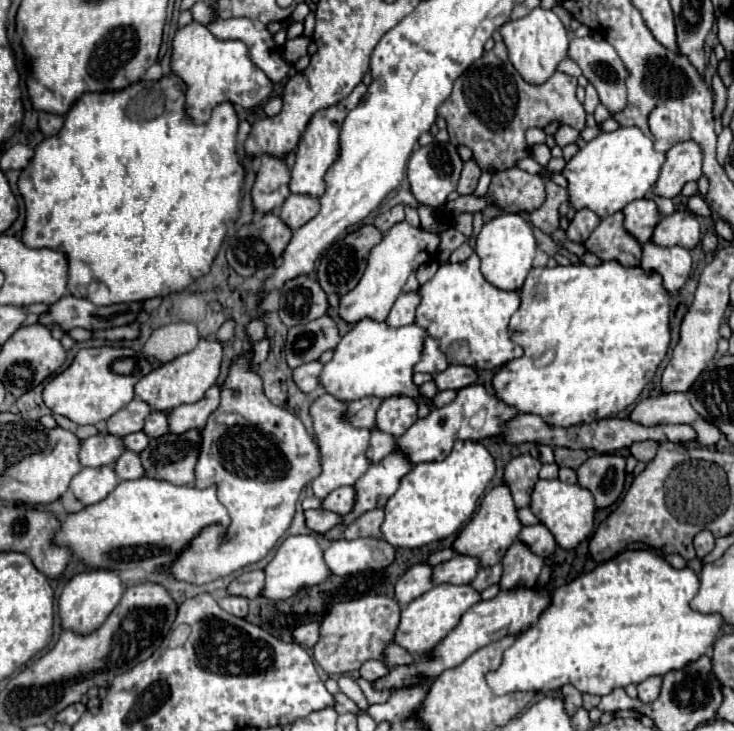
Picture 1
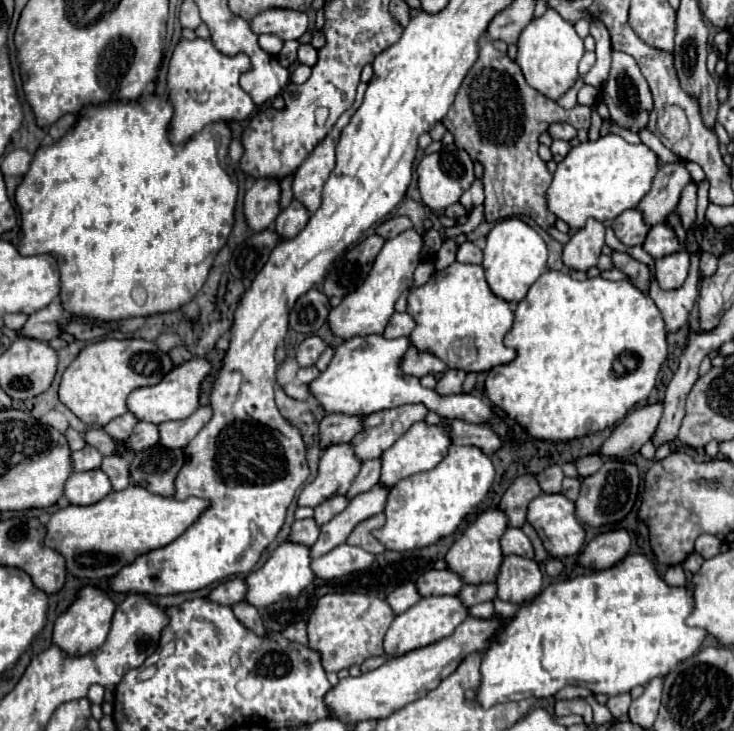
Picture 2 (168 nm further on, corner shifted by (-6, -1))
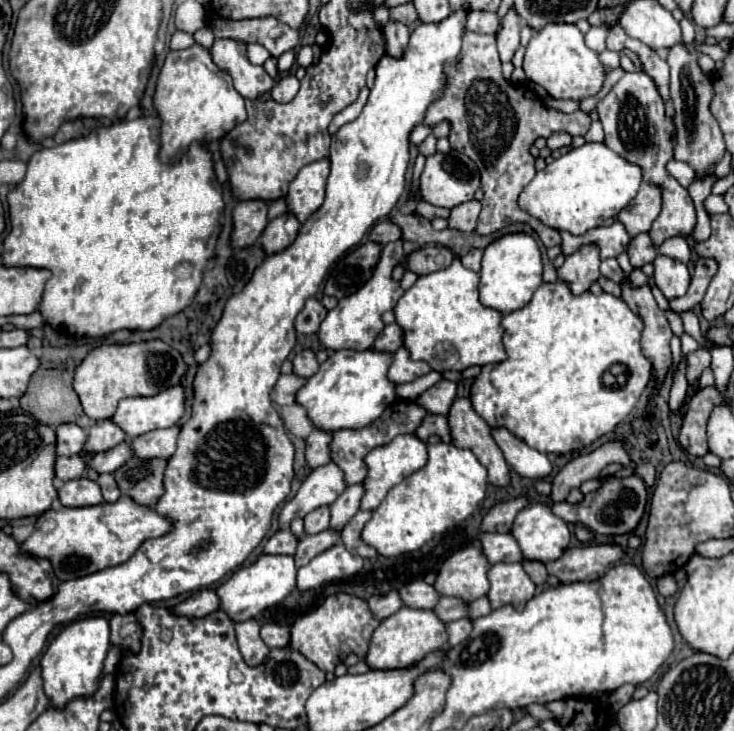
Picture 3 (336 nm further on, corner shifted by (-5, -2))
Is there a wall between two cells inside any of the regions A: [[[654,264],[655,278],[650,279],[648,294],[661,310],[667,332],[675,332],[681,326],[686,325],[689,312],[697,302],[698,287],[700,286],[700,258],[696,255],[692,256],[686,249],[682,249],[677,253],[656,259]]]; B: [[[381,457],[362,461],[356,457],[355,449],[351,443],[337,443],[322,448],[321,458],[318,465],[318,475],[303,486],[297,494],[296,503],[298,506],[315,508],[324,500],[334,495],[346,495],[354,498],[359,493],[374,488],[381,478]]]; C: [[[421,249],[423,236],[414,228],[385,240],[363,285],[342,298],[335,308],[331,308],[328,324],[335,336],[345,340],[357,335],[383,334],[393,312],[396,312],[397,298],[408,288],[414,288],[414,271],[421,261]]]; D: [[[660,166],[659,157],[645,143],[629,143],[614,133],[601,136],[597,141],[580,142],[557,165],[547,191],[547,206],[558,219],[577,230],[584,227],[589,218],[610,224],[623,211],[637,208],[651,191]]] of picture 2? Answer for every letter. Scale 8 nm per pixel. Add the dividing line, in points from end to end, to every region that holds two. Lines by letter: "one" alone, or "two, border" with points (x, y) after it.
A: two, border (692, 256), (687, 278), (676, 288), (663, 289), (654, 278)
B: two, border (362, 461), (358, 473), (346, 491), (347, 493)
C: one
D: one

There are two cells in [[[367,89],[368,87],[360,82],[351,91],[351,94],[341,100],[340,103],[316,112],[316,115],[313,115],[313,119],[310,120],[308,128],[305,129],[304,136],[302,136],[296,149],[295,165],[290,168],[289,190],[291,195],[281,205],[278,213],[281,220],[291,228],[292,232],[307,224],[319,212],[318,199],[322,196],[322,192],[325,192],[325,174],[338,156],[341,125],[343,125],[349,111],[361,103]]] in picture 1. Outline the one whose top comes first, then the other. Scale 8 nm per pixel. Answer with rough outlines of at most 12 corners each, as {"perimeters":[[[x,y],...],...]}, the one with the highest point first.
{"perimeters":[[[360,82],[313,115],[290,168],[292,194],[319,199],[339,152],[341,125],[361,103]],[[292,194],[278,215],[292,232],[319,212],[313,196]]]}

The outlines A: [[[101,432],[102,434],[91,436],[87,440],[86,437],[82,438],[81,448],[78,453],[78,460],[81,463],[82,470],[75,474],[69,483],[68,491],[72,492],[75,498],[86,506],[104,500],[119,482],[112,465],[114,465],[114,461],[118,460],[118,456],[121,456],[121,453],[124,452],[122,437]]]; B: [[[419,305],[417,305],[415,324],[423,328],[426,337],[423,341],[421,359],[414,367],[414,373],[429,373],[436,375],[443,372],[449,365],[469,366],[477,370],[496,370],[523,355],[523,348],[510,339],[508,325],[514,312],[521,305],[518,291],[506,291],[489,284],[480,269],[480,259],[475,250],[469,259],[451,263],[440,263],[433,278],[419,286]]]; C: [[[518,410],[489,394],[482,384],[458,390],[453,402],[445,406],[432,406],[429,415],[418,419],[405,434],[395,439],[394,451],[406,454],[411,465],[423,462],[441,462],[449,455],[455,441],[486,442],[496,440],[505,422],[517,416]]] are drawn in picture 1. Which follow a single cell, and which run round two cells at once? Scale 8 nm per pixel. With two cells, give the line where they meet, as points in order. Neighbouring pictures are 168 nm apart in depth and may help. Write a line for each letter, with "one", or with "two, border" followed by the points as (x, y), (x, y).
A: two, border (111, 465), (96, 467), (82, 467)
B: two, border (426, 336), (429, 335), (437, 341), (438, 349), (449, 364)
C: one

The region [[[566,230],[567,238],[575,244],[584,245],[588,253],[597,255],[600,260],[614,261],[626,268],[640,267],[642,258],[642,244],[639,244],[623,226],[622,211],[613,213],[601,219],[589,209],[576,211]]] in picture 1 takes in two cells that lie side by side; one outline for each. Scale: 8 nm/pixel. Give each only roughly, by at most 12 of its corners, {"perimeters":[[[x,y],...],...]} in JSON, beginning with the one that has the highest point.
{"perimeters":[[[589,209],[576,211],[567,238],[584,245],[601,223]],[[622,211],[601,219],[584,246],[600,260],[640,267],[642,244]]]}

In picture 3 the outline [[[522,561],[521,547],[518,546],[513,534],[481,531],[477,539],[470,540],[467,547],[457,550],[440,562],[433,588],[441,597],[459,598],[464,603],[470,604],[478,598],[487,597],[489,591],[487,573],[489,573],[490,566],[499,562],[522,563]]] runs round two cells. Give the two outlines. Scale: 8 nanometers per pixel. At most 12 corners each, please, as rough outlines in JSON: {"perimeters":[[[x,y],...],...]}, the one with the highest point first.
{"perimeters":[[[481,531],[482,555],[493,566],[522,563],[513,534]],[[480,541],[440,562],[433,588],[470,604],[487,597]]]}

